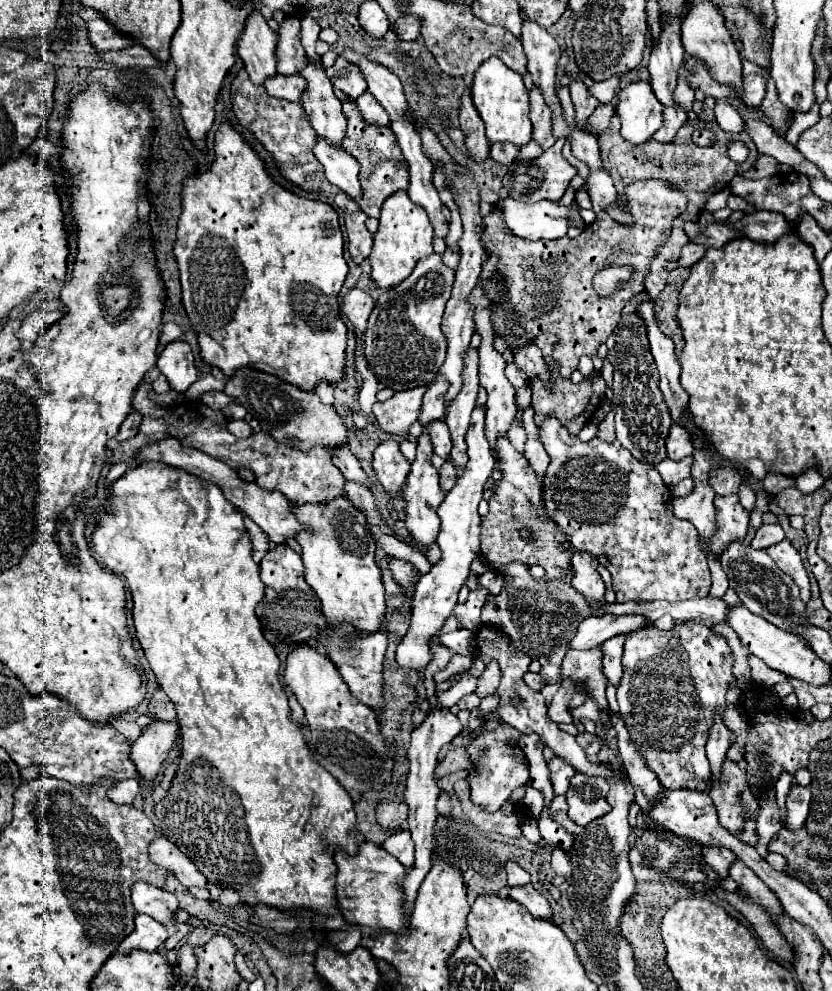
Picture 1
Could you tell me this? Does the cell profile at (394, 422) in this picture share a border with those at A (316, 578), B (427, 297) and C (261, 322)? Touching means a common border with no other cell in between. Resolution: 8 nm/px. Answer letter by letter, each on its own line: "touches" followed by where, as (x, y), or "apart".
A: apart
B: touches (410, 388)
C: apart

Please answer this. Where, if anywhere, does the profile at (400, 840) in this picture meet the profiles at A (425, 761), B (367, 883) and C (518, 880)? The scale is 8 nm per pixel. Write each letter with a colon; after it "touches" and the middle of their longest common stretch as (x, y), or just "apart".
A: touches (414, 847)
B: touches (395, 857)
C: apart

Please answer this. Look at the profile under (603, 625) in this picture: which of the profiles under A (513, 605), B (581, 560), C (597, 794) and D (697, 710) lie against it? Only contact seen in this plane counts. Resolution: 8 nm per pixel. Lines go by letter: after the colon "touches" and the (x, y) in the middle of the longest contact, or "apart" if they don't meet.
A: touches (576, 630)
B: touches (598, 616)
C: apart
D: touches (637, 629)

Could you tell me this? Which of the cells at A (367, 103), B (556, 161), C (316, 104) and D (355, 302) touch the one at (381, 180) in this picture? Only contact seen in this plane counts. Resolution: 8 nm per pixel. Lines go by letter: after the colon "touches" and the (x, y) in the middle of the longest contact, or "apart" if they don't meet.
A: touches (367, 121)
B: apart
C: touches (346, 123)
D: apart

